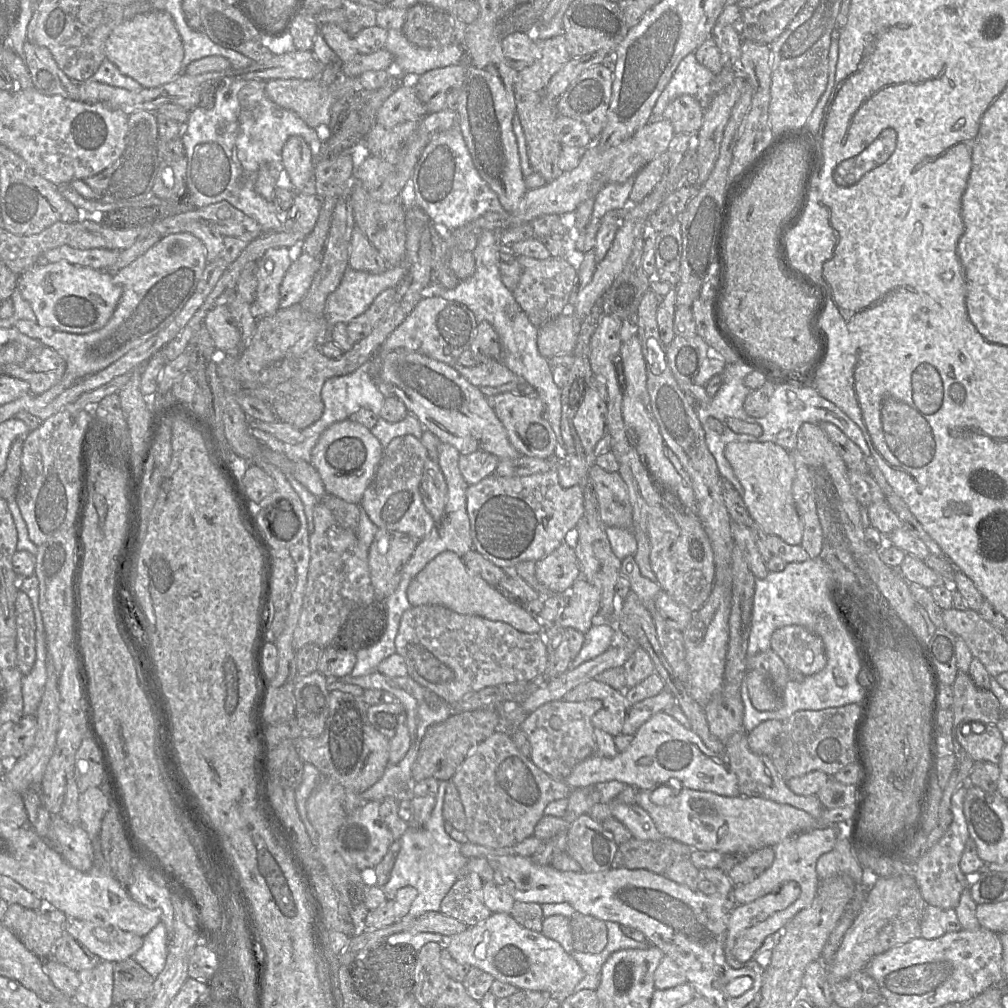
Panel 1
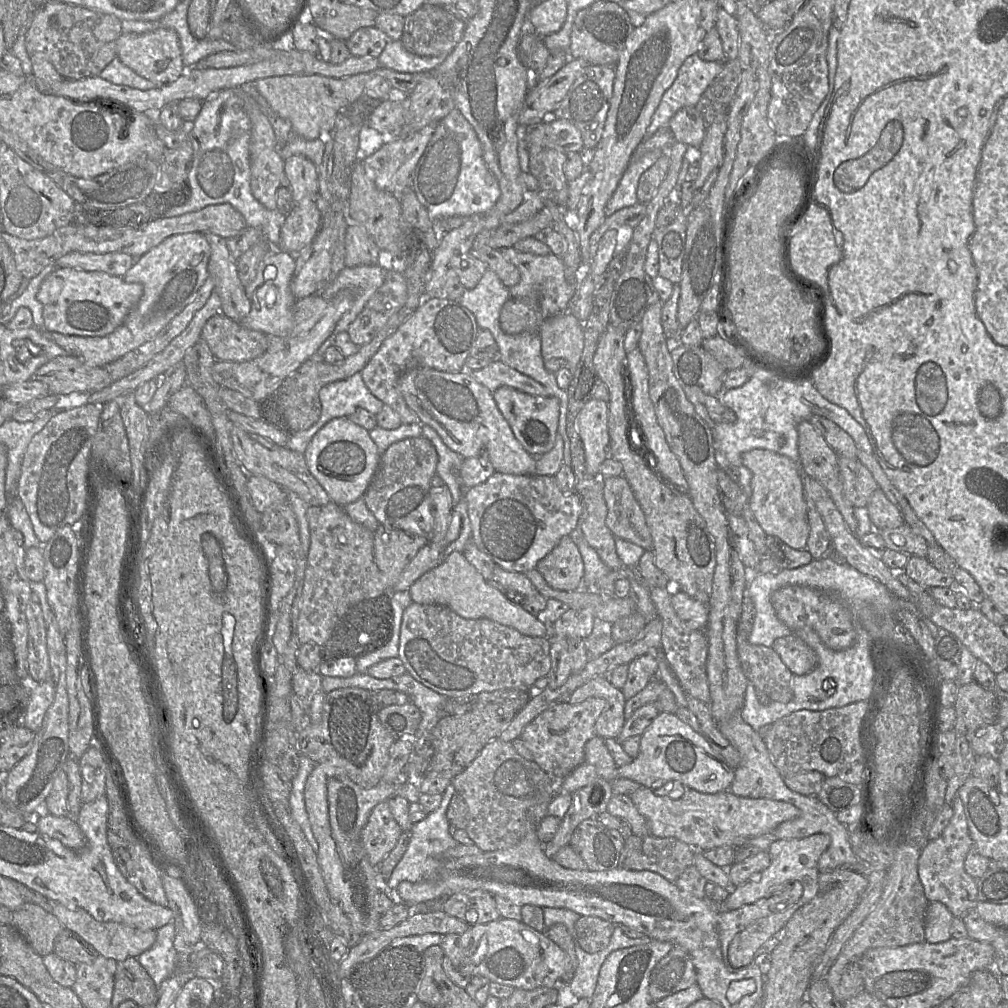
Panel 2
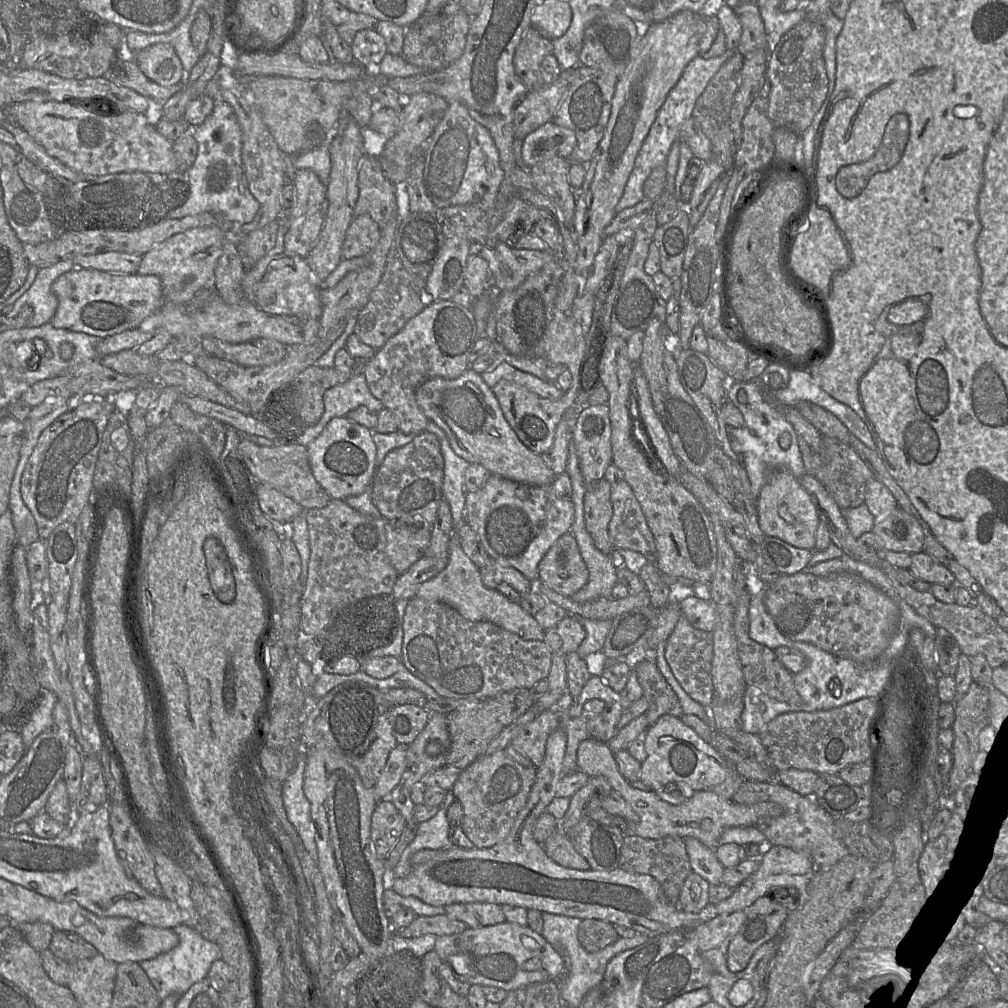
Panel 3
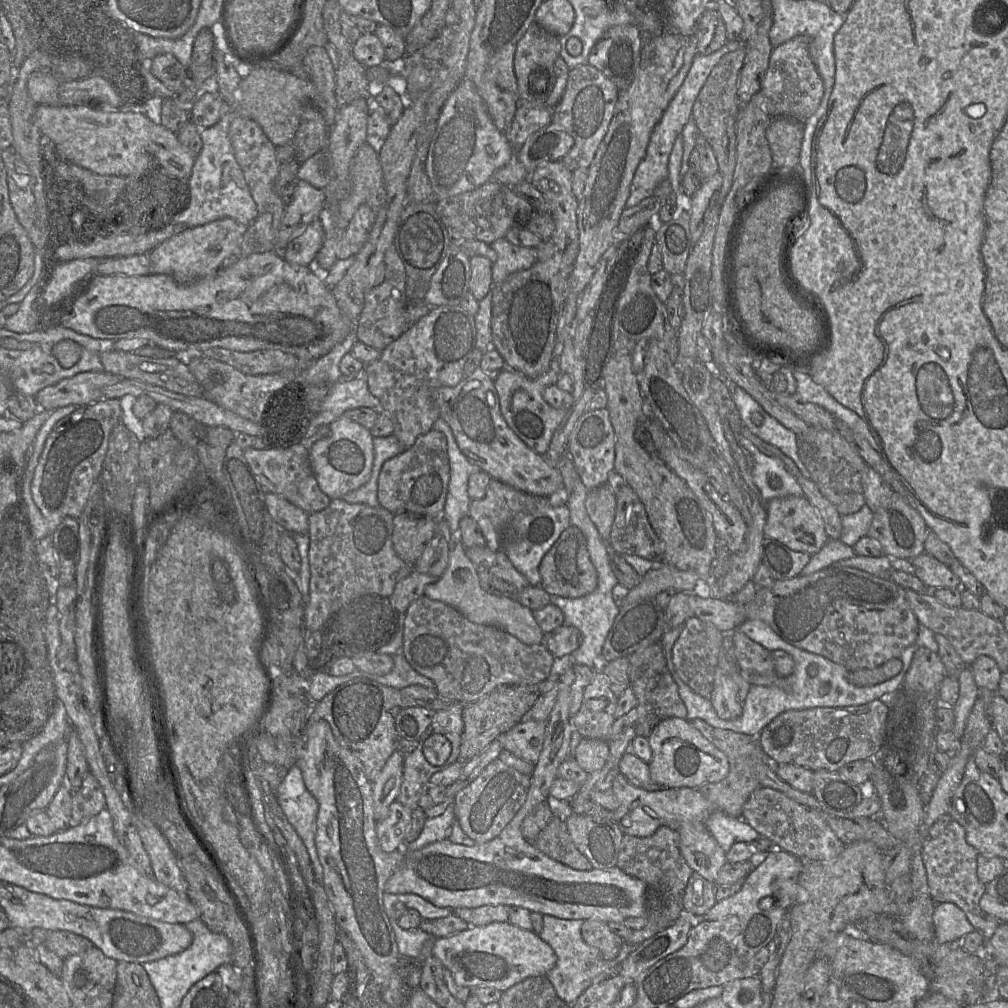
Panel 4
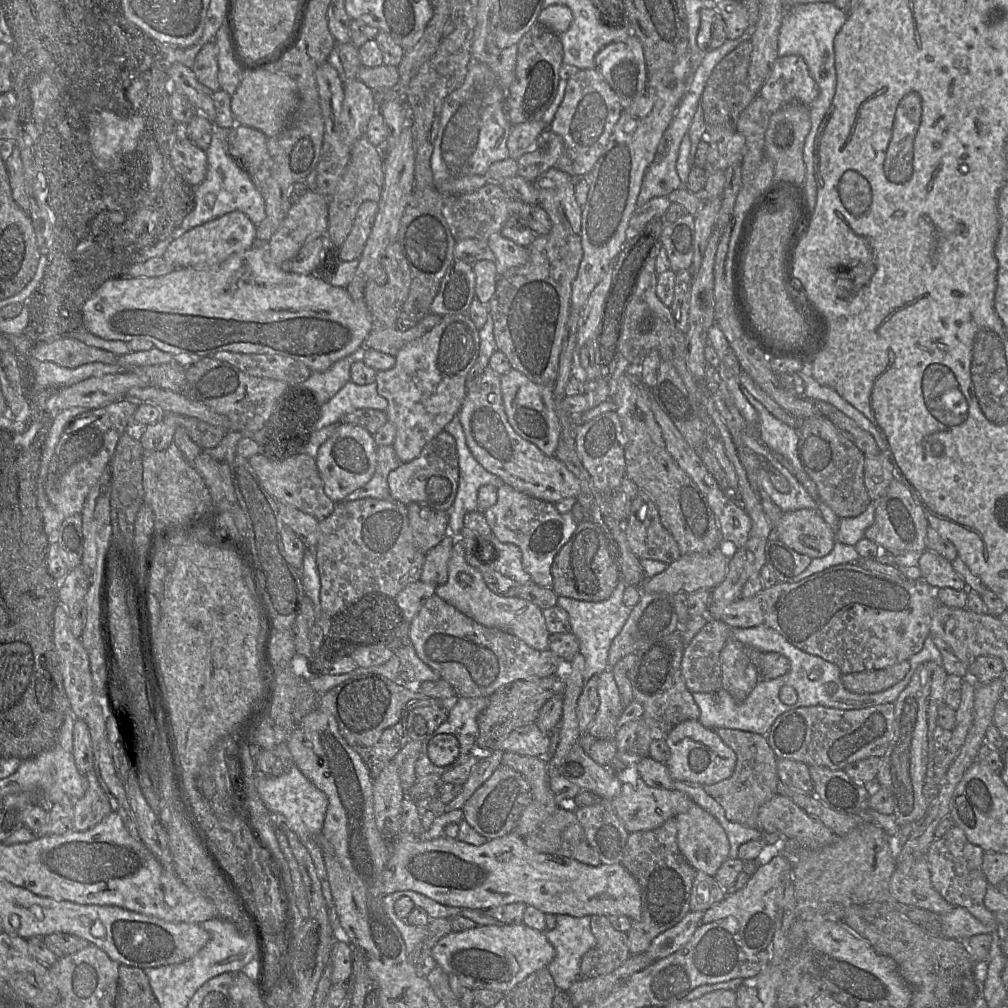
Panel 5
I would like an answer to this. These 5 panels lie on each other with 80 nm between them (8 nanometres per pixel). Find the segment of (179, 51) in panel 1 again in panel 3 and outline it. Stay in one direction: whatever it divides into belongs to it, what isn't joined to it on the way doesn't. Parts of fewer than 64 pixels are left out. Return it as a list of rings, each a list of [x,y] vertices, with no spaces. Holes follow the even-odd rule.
[[[157,43],[134,54],[135,62],[142,73],[161,86],[179,84],[183,75],[183,65],[174,48]]]

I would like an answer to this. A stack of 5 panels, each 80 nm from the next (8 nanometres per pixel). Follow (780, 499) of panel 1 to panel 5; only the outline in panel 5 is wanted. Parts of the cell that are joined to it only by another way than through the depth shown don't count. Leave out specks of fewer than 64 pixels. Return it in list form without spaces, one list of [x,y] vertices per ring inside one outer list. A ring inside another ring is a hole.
[[[809,508],[783,513],[772,531],[776,539],[811,559],[829,554],[836,542],[835,531],[816,510]]]

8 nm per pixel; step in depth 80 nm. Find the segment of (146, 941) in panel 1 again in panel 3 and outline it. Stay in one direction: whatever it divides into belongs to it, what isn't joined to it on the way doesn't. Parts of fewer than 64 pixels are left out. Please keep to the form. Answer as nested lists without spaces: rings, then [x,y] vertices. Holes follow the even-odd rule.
[[[178,924],[173,930],[179,938],[176,947],[152,959],[138,962],[149,978],[160,1001],[171,994],[184,994],[191,985],[207,976],[209,968],[215,960],[221,959],[219,946],[204,939],[194,928]]]

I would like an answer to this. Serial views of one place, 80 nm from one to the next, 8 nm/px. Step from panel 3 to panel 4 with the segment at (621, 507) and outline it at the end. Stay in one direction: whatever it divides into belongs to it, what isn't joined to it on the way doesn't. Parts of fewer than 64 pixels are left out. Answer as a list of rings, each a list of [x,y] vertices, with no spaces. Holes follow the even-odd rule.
[[[628,485],[616,493],[609,545],[619,555],[635,555],[660,563],[664,558],[664,543],[651,527],[643,503]]]

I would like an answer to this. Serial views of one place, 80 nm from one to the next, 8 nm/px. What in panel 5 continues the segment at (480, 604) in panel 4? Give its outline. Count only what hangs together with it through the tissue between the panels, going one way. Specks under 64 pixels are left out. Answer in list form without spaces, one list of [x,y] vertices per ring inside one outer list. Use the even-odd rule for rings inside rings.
[[[455,537],[452,545],[447,572],[447,582],[436,586],[435,595],[483,626],[512,634],[536,650],[548,649],[550,634],[546,628],[542,609],[527,600],[517,597],[502,597],[491,592],[486,586],[481,573],[465,560],[464,549],[459,537]]]

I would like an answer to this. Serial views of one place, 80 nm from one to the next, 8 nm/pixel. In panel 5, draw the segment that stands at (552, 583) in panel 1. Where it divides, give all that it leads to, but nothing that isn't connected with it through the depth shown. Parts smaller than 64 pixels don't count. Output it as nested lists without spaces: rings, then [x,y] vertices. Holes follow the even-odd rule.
[[[591,521],[577,524],[570,538],[560,547],[551,565],[552,590],[557,596],[587,602],[607,600],[620,581],[620,574],[602,529]]]

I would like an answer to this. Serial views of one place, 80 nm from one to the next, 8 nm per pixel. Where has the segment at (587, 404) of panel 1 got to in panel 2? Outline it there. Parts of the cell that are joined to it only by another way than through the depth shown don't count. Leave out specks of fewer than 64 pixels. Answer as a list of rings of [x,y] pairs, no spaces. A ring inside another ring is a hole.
[[[590,399],[578,414],[577,431],[584,446],[586,469],[599,476],[601,464],[609,457],[608,403]]]

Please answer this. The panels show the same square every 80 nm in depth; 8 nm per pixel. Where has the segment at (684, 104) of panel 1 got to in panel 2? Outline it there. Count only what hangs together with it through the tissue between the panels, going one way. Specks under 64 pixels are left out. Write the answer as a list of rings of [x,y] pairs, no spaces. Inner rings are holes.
[[[696,106],[681,108],[669,122],[674,140],[686,144],[689,148],[700,147],[707,126]]]

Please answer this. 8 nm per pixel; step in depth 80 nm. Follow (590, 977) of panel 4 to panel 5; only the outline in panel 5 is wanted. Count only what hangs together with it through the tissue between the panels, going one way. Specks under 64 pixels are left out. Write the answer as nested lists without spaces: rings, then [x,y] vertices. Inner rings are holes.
[[[555,915],[556,926],[544,932],[556,951],[547,968],[557,989],[567,991],[573,982],[581,978],[581,959],[595,946],[596,940],[590,928],[591,916]]]

